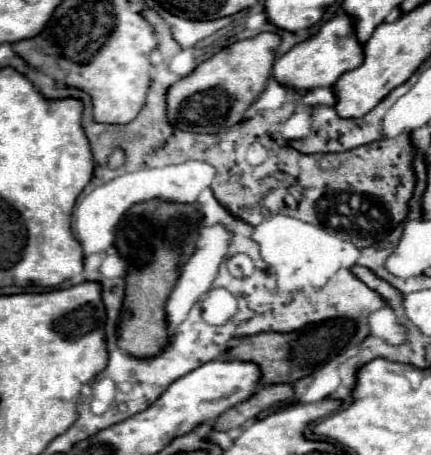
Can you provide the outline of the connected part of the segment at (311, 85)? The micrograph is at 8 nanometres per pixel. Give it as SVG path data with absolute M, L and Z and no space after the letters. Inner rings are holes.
M337 14L333 20L320 26L319 32L305 42L293 46L287 54L283 54L277 64L273 64L273 78L295 92L309 92L315 88L327 88L337 82L337 78L363 62L363 46L355 38L353 20L345 14Z

